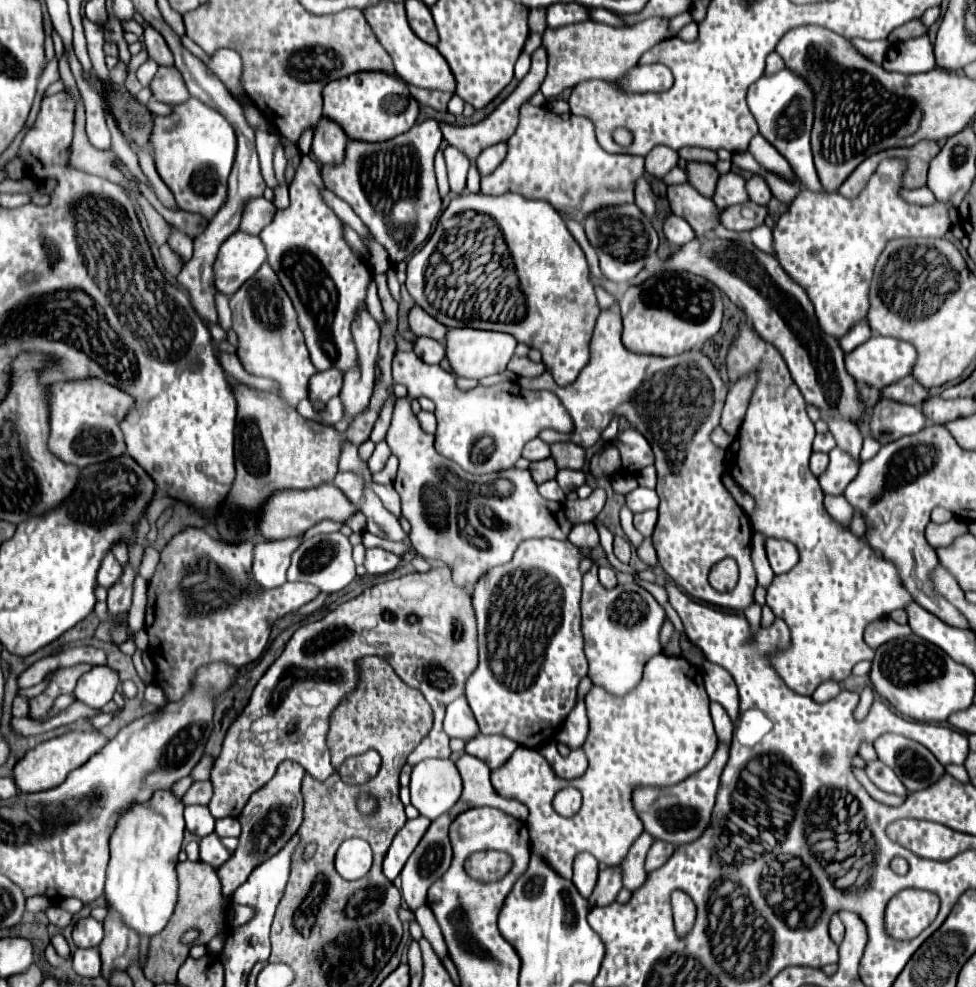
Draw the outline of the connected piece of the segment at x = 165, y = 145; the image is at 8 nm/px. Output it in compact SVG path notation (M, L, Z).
M189 98L175 106L169 116L155 116L151 132L151 146L155 168L161 180L175 194L177 206L185 212L201 214L211 220L227 202L227 176L235 160L237 138L231 124L213 108Z

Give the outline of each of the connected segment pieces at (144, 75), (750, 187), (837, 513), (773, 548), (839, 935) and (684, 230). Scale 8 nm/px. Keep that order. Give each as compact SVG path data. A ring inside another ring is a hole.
M149 58L149 60L137 70L137 78L139 78L139 82L141 82L143 86L149 86L149 82L151 82L151 78L155 76L157 68L159 68L159 66Z
M751 176L745 182L745 190L747 190L749 200L755 202L755 204L759 204L759 206L765 206L771 200L771 190L767 188L767 184L759 176Z
M825 496L825 508L829 512L829 516L839 524L843 526L845 530L849 530L849 524L853 520L853 506L845 500L845 496Z
M765 538L765 552L769 558L769 564L773 572L785 574L789 572L797 562L799 562L799 552L797 546L789 540L777 540L777 538Z
M835 914L835 916L831 918L831 924L829 924L829 934L831 934L831 938L833 938L835 944L839 944L839 942L843 940L843 932L845 932L845 928L843 928L839 916Z
M671 214L671 216L665 220L665 224L663 224L663 234L665 234L665 238L669 240L671 246L683 246L683 244L687 244L689 240L695 238L693 228L691 228L681 216L675 216L675 214Z

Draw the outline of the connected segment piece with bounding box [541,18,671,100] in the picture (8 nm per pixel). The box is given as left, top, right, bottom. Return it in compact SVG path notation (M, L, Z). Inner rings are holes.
M649 18L631 28L615 28L593 20L575 22L559 28L547 28L543 32L543 46L549 54L549 70L545 82L541 84L541 92L547 100L551 100L559 96L565 88L573 88L581 80L617 80L631 66L637 64L643 52L647 52L665 38L671 38L667 18Z

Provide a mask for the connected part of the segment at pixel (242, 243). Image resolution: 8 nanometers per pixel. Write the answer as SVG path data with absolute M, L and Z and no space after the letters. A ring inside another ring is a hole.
M245 232L231 234L221 244L213 264L215 288L227 296L233 296L233 292L241 288L241 284L249 280L265 260L267 252L257 236L249 236Z

